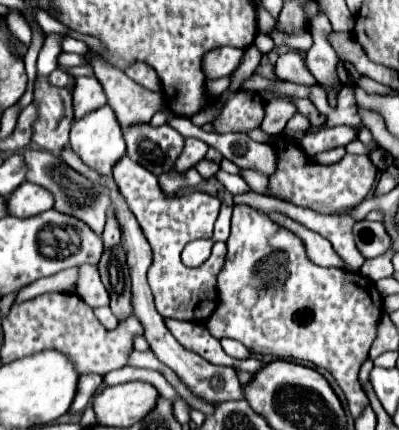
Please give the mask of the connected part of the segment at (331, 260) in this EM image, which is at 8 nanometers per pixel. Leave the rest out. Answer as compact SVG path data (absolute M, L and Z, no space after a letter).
M272 212L272 214L268 214L268 216L270 216L276 224L286 226L286 228L292 230L296 236L300 236L300 240L302 240L304 246L306 246L308 258L310 258L314 264L318 264L318 266L336 266L336 268L346 268L346 270L350 270L350 272L356 272L356 270L352 270L350 266L344 264L344 260L336 254L336 250L332 248L332 244L330 244L326 238L322 238L320 234L304 228L302 224L290 220L290 218L284 216L284 214Z

